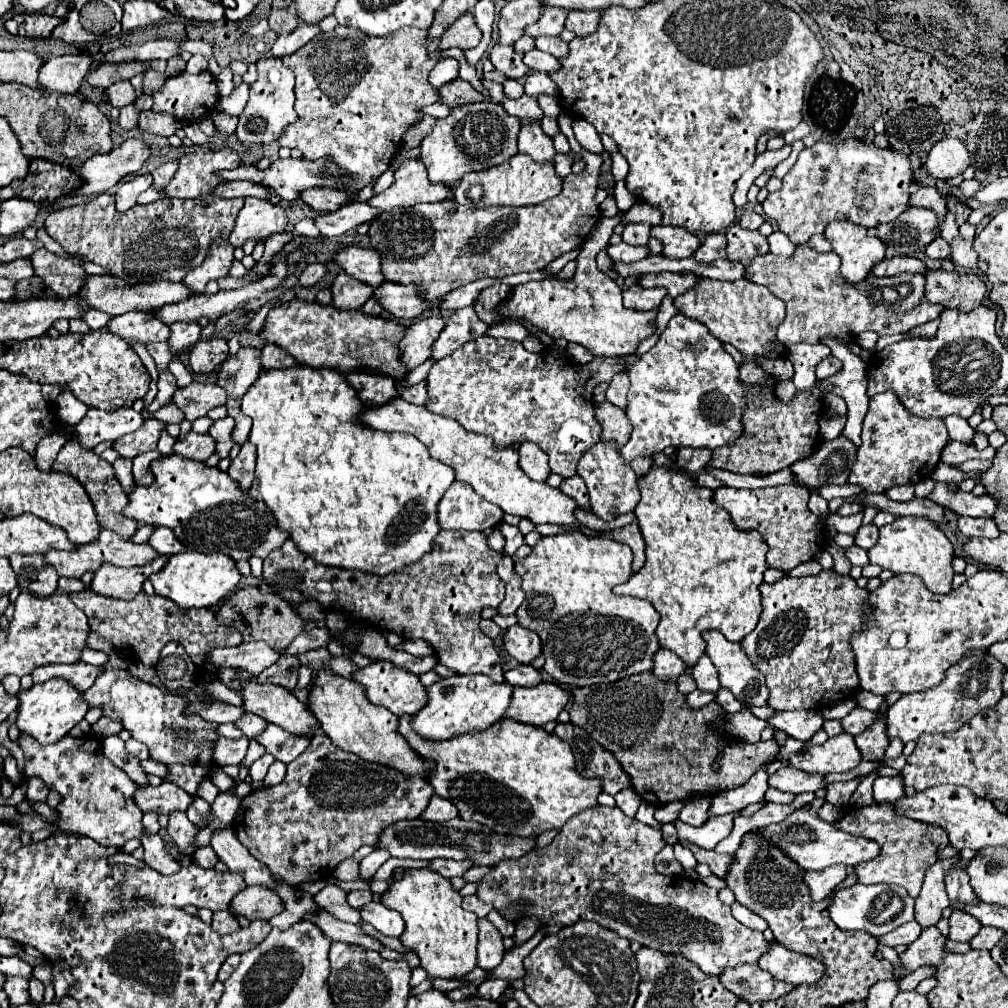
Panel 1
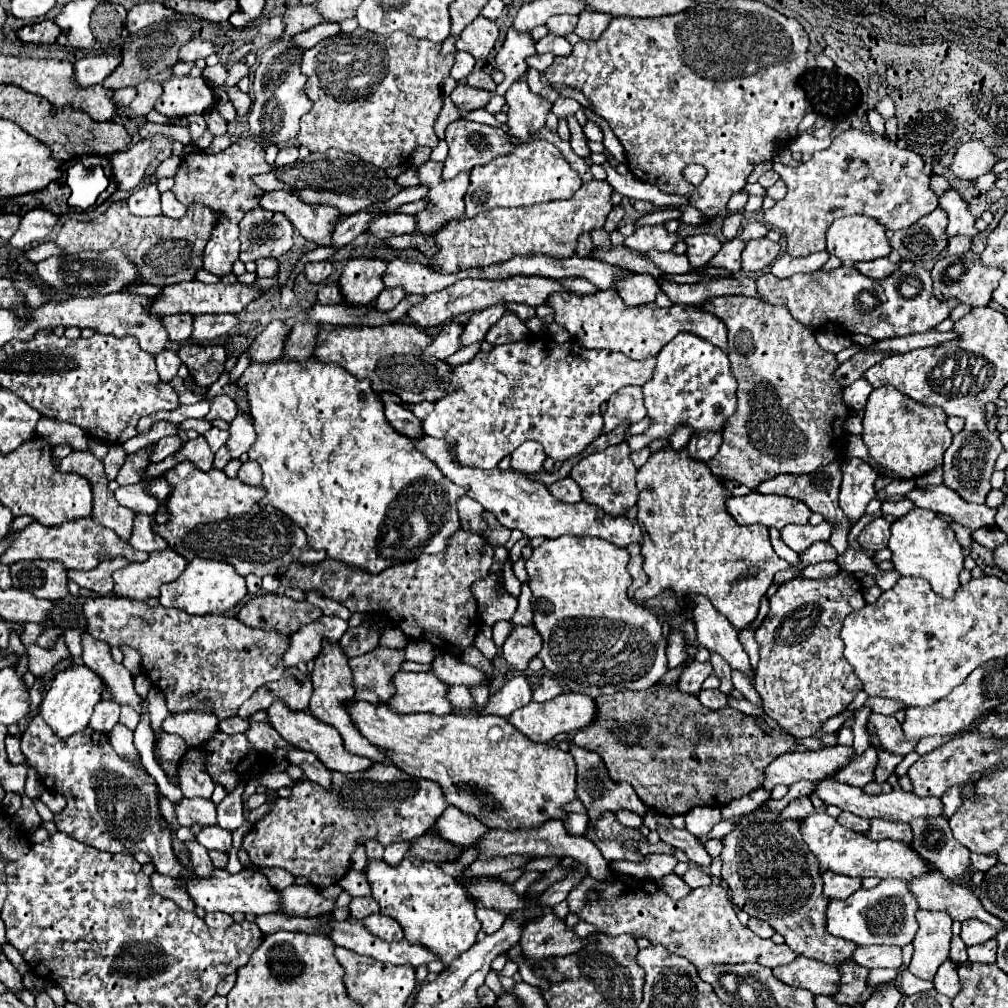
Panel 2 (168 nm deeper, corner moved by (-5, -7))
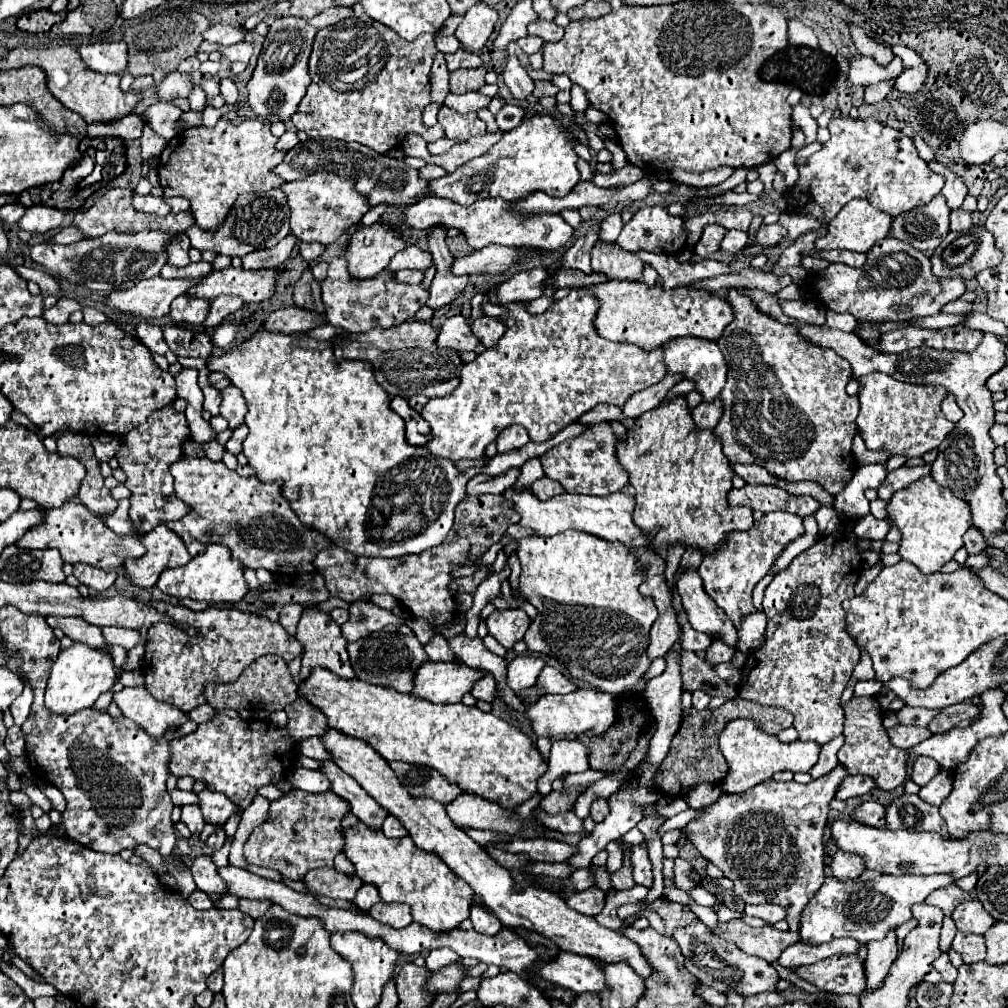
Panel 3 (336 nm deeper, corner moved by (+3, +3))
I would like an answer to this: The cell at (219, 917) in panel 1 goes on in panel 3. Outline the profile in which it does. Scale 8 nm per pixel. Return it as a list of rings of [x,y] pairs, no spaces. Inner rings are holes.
[[[195,890],[187,900],[189,900],[189,904],[195,906],[197,910],[209,910],[209,908],[213,908],[211,898],[209,898],[205,892],[201,892],[201,890]]]

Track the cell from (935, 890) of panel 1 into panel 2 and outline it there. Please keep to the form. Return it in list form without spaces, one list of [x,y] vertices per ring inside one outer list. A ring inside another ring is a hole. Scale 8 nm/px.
[[[917,910],[917,922],[919,930],[913,940],[915,952],[909,970],[923,980],[931,980],[949,956],[951,918],[947,912]]]

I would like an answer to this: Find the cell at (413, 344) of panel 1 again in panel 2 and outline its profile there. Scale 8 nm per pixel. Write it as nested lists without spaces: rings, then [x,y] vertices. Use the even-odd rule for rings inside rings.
[[[447,322],[447,324],[441,328],[441,332],[433,338],[433,342],[427,346],[427,352],[425,352],[425,354],[433,356],[433,358],[439,358],[439,360],[445,360],[447,356],[455,354],[455,352],[461,348],[461,346],[459,346],[459,336],[461,336],[461,332],[463,332],[461,324],[457,324],[457,322]]]

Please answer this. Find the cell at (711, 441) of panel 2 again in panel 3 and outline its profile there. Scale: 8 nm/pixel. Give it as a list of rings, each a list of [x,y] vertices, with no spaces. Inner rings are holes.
[[[719,398],[711,400],[711,404],[699,404],[693,408],[693,420],[697,428],[715,428],[719,418],[723,416],[723,402]]]

